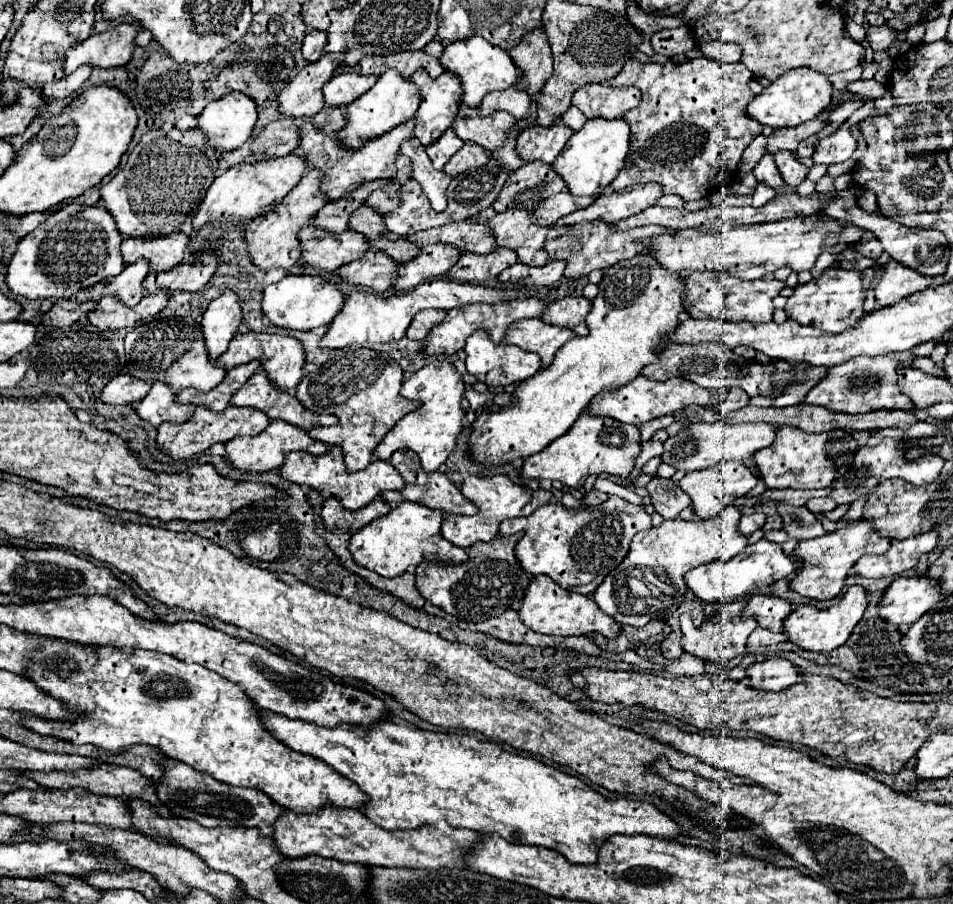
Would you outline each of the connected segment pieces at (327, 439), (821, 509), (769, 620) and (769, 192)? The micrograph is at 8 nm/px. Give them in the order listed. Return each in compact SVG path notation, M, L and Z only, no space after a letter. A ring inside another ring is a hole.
M333 425L333 427L315 427L309 431L313 439L319 439L327 445L337 445L339 443L339 425Z
M830 497L813 498L806 501L805 506L814 514L826 513L834 510L838 504Z
M753 595L743 609L743 617L755 617L769 631L783 631L783 619L791 613L791 603L773 595Z
M759 183L755 192L752 195L752 206L753 207L761 207L765 205L765 203L769 203L771 199L775 198L775 190L766 186L764 183Z

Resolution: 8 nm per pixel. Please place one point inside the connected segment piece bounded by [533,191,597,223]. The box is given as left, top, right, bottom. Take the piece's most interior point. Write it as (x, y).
(548, 211)

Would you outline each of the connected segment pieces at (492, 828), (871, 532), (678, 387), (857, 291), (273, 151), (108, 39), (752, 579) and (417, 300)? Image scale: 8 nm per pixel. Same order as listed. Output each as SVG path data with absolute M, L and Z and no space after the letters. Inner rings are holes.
M263 711L263 723L265 727L279 739L283 741L287 747L291 747L293 751L299 751L299 753L307 753L311 757L317 757L321 761L325 761L333 771L337 771L339 775L347 777L349 781L353 781L365 795L369 795L369 805L365 809L365 817L369 817L375 825L383 827L383 829L417 829L421 825L437 825L439 821L447 821L451 827L465 827L465 829L475 829L479 833L497 833L501 835L503 839L507 839L509 843L523 843L523 845L539 845L539 847L547 847L547 849L553 849L561 855L565 855L571 863L577 863L577 865L593 865L597 863L597 853L599 853L599 847L615 833L623 833L623 835L639 835L639 833L645 833L645 835L651 835L651 837L659 837L659 839L667 839L667 841L679 841L679 837L683 837L683 829L669 817L665 815L663 811L659 811L653 803L645 803L645 801L631 801L631 799L605 799L603 795L599 795L595 789L583 785L583 781L579 777L573 777L573 775L567 775L551 765L545 765L533 757L523 757L523 755L513 755L505 749L501 749L499 745L495 743L489 743L489 741L479 741L477 737L473 735L449 735L449 733L433 733L433 731L423 731L423 729L415 729L415 727L407 727L407 725L399 725L395 721L385 721L385 723L379 723L375 725L371 731L365 731L365 729L359 729L359 727L347 727L347 725L341 725L341 727L335 727L335 729L323 729L323 727L317 727L317 725L311 725L311 723L305 723L305 721L299 721L299 719L289 719L289 717L281 717L279 713L271 713L271 711Z
M853 521L833 533L799 541L795 547L795 555L801 559L801 565L799 565L797 575L791 579L791 589L803 597L811 597L819 601L833 599L841 593L845 577L859 557L863 557L865 553L877 553L877 555L885 553L889 545L891 541L887 537L879 537L871 521Z
M637 375L633 381L629 381L627 385L613 389L613 391L603 391L599 393L591 405L589 405L589 413L591 415L605 415L605 417L613 417L621 423L633 423L633 425L643 425L655 417L663 417L663 415L673 415L689 405L717 405L723 399L723 391L719 389L703 389L683 377L675 377L675 379L667 379L667 381L653 381L647 379L645 375Z
M831 267L823 271L819 279L811 279L809 283L797 285L793 289L793 295L787 297L785 315L801 325L811 325L829 333L841 333L843 329L857 325L867 315L863 309L863 301L865 301L863 271Z
M285 117L269 123L253 141L253 153L259 159L283 157L287 153L293 153L301 143L299 123L301 121L297 121L295 117Z
M121 23L111 31L93 33L89 39L67 49L65 73L71 73L85 63L103 69L127 65L133 57L135 35L137 27L133 23Z
M761 539L753 545L747 545L747 549L743 549L743 553L739 553L735 559L699 565L691 573L687 573L687 585L695 593L695 597L699 597L701 601L731 603L731 601L739 601L745 595L749 595L751 585L757 585L757 587L771 585L779 579L793 575L795 569L797 569L797 561L793 561L793 557L787 555L779 543Z
M443 279L427 281L399 295L387 295L387 293L375 293L375 291L351 293L341 313L331 321L329 331L321 341L321 347L341 349L341 347L353 347L353 345L365 345L365 343L397 341L405 335L413 317L423 309L451 311L455 307L463 307L469 303L499 303L507 299L517 299L519 295L523 295L519 289L495 289L495 287L475 285L475 283L455 283L455 281L443 281Z

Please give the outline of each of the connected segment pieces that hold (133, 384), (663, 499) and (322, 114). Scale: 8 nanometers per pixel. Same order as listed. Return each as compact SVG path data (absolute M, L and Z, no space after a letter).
M119 375L105 385L101 393L101 401L113 403L113 405L135 403L135 401L141 401L149 389L151 389L151 383L147 381L141 381L133 375Z
M653 477L647 483L647 493L651 497L651 503L655 507L655 511L663 517L663 519L675 519L679 517L679 513L691 505L691 497L679 489L677 483L673 483L673 479L663 479L663 477Z
M325 107L323 111L319 111L315 117L313 117L313 123L317 127L321 127L323 131L341 131L345 127L345 107Z

